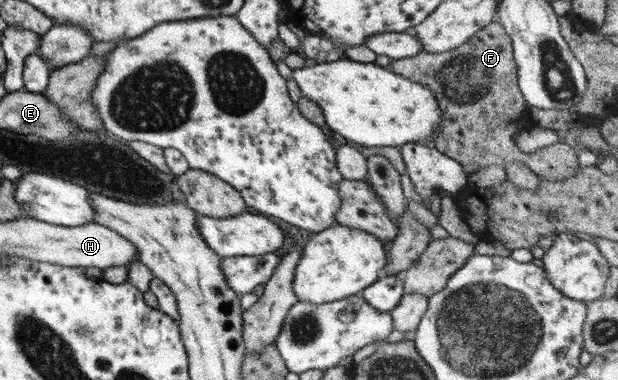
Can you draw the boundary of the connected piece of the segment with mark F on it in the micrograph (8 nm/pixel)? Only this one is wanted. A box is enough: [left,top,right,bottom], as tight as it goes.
[391,19,579,181]

